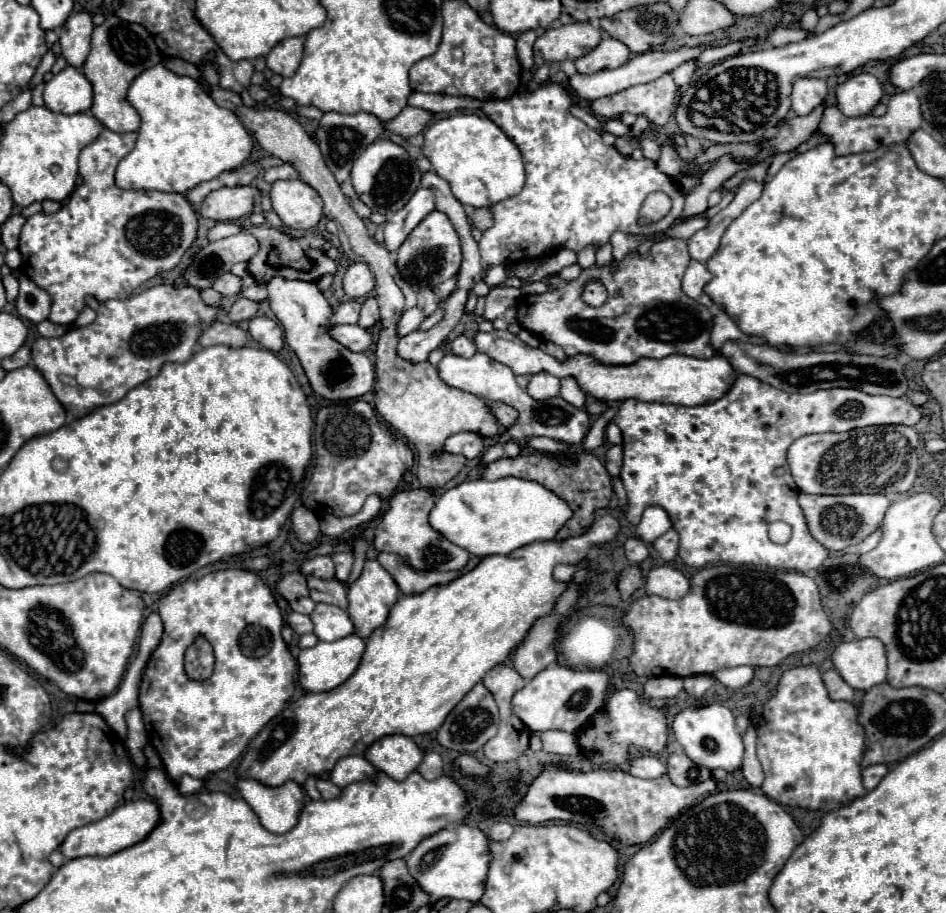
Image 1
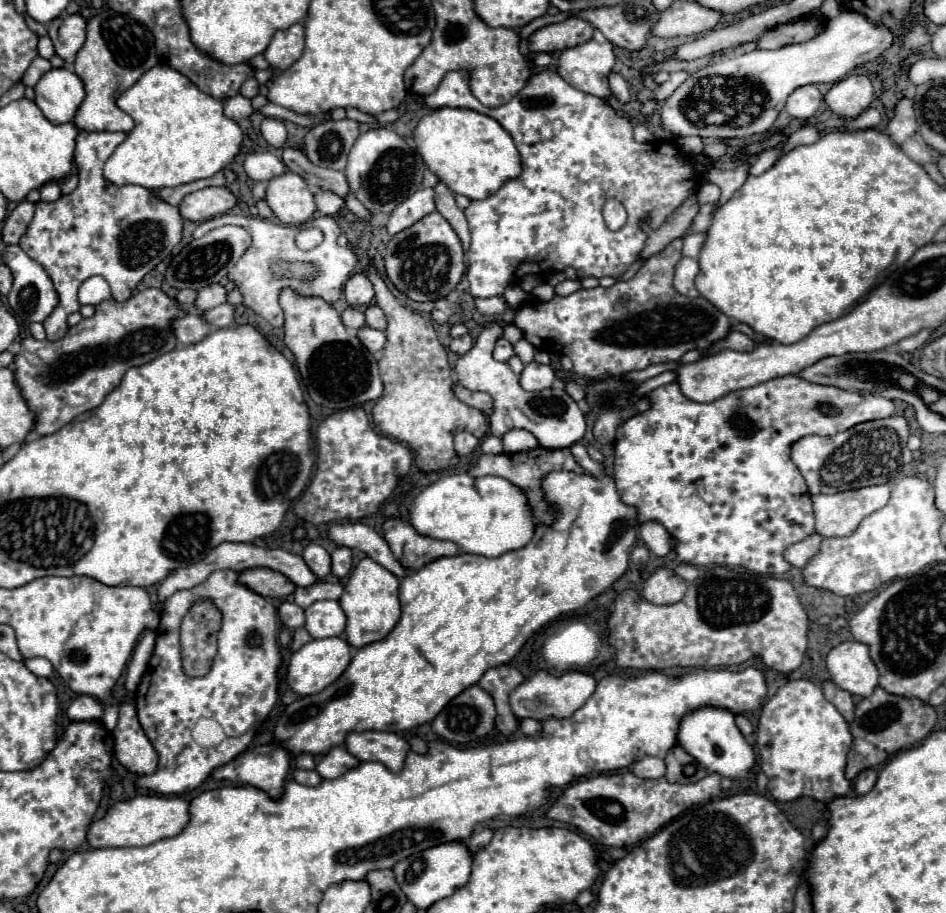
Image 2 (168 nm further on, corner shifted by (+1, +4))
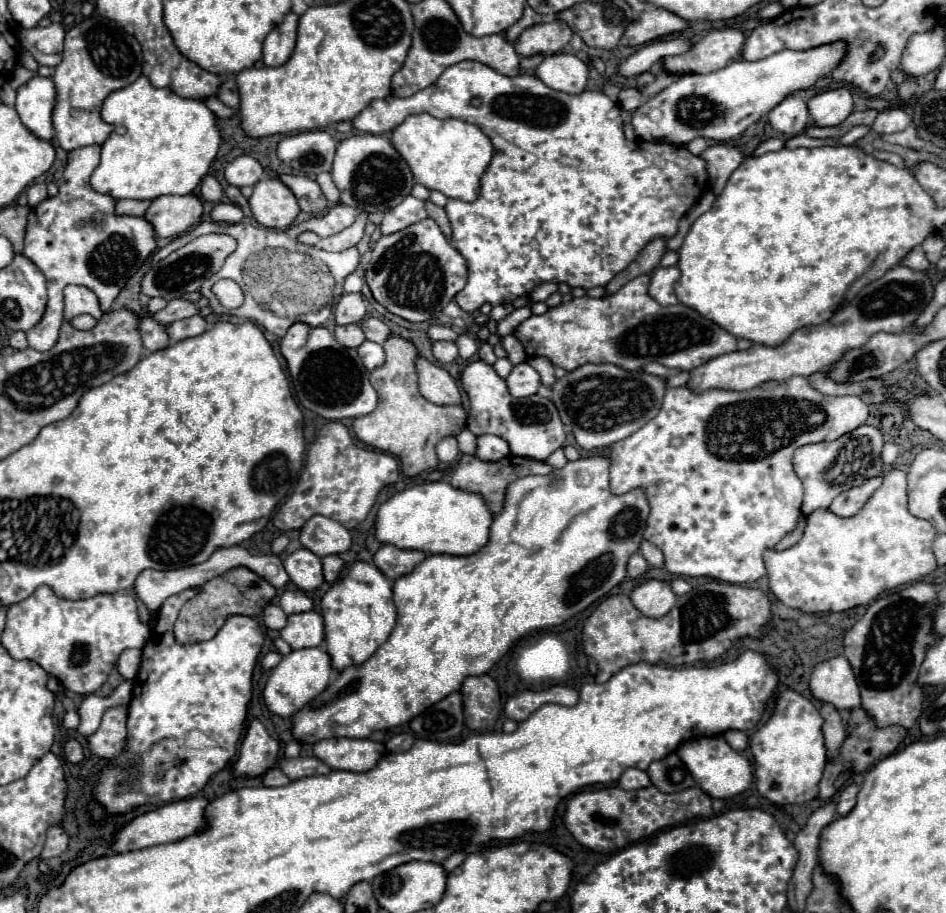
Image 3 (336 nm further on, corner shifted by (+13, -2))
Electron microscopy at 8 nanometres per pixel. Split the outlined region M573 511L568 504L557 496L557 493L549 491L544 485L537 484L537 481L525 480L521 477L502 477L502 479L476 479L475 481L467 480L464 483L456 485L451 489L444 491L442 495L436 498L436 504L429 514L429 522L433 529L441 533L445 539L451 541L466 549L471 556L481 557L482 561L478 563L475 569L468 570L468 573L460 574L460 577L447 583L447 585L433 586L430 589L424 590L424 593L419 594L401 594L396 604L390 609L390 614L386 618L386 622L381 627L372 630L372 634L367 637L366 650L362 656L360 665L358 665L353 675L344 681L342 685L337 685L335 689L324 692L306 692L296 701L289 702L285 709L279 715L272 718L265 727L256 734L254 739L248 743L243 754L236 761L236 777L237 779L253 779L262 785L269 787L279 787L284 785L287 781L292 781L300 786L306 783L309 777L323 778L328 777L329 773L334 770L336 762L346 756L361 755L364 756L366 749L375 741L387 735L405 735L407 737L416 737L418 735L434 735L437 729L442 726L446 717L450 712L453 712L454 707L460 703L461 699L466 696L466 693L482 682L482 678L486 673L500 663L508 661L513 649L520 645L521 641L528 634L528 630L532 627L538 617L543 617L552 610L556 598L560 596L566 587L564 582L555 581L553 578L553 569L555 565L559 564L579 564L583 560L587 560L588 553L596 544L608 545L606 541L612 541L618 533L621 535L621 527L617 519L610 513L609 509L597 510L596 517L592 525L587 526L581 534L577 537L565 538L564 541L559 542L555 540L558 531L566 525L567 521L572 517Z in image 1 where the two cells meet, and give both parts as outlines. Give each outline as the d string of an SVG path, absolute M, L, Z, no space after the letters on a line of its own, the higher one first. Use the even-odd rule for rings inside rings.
M509 476L502 479L467 480L447 489L436 498L436 504L429 514L429 522L445 539L466 549L471 556L483 558L488 555L510 555L514 550L532 542L555 540L558 531L566 525L572 515L572 509L557 496L557 493L537 484L537 481Z
M609 509L597 510L592 525L587 526L577 537L565 538L565 540L561 542L558 540L532 542L530 545L525 545L524 547L520 547L520 549L514 550L510 555L488 555L488 557L482 558L482 561L478 563L475 569L468 570L468 573L460 574L460 577L447 583L447 585L433 586L430 587L430 589L424 590L424 593L419 594L401 594L396 604L390 609L390 614L388 614L386 622L382 624L381 627L372 630L372 634L367 637L364 656L362 656L360 665L358 665L353 675L349 677L347 681L344 681L342 685L337 685L335 689L319 693L306 692L305 695L302 695L299 699L296 699L296 701L292 701L292 703L289 702L289 704L285 706L285 709L283 709L279 715L272 718L270 722L256 734L256 737L251 739L248 743L243 754L241 754L238 761L235 763L235 774L237 779L253 779L269 787L279 787L287 783L287 781L292 781L303 786L309 777L328 777L329 773L334 770L336 762L343 759L343 757L353 755L364 756L366 749L375 741L380 740L381 737L395 734L405 735L407 737L427 734L431 736L434 735L437 729L442 726L448 714L453 712L454 707L456 707L461 699L466 696L466 693L468 693L474 685L482 682L482 678L486 676L486 673L488 673L494 665L508 661L511 652L513 652L515 647L520 645L536 619L538 619L538 617L543 617L552 610L556 598L566 589L564 582L555 581L555 578L553 578L553 569L555 565L582 563L583 560L587 560L587 555L594 545L602 544L606 546L608 545L606 541L612 541L618 533L621 535L621 527L617 519L610 513Z

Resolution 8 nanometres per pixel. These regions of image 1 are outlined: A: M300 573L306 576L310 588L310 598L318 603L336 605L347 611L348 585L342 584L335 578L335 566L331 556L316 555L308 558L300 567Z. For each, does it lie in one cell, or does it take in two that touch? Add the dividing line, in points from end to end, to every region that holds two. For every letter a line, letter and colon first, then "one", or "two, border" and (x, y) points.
A: two, border (306, 576), (310, 575), (325, 579), (334, 578)

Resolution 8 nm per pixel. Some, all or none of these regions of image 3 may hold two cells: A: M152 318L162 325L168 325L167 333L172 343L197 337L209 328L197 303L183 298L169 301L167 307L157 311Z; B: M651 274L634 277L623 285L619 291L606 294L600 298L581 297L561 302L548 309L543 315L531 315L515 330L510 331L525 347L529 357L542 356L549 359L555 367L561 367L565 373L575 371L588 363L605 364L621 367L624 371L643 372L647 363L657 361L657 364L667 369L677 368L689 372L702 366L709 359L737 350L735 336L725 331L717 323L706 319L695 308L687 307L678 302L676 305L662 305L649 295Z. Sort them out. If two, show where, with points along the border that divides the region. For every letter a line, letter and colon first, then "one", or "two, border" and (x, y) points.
A: two, border (199, 314), (174, 320), (168, 326)
B: one

